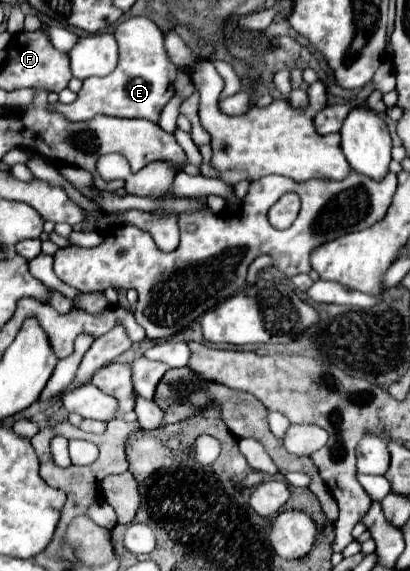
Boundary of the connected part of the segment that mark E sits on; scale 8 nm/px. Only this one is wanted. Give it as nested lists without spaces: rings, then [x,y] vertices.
[[[130,18],[116,24],[114,38],[118,40],[120,58],[118,66],[112,74],[104,78],[86,78],[78,100],[74,104],[52,104],[60,114],[68,120],[90,120],[98,114],[104,116],[118,116],[118,118],[144,118],[150,122],[158,122],[162,108],[174,96],[172,80],[176,76],[176,66],[168,60],[164,50],[164,36],[158,26],[148,18]]]

